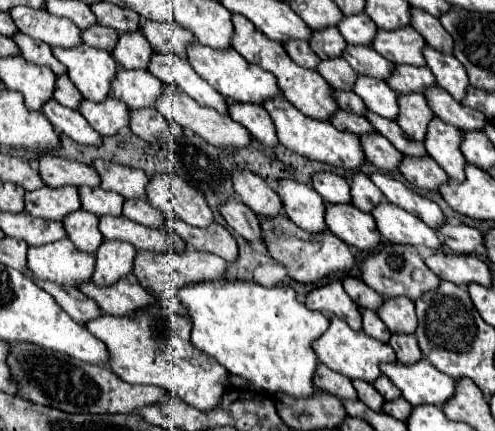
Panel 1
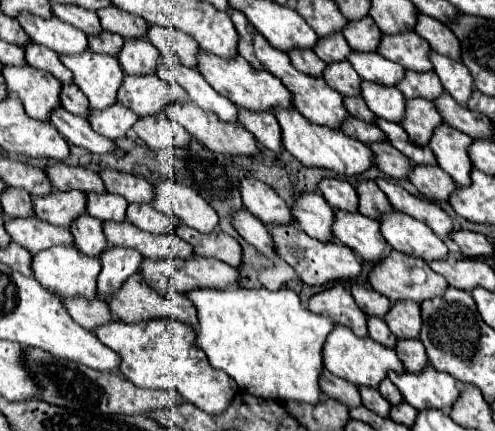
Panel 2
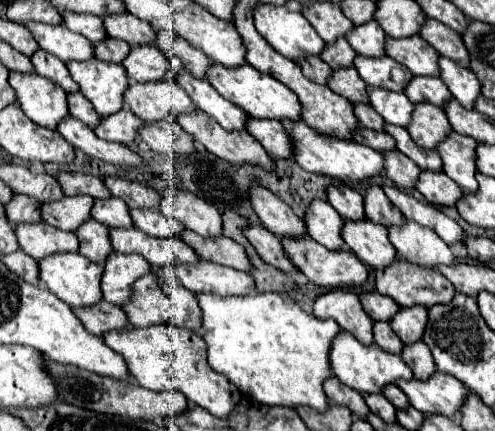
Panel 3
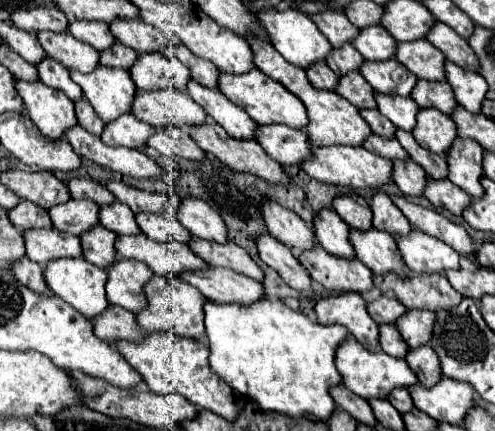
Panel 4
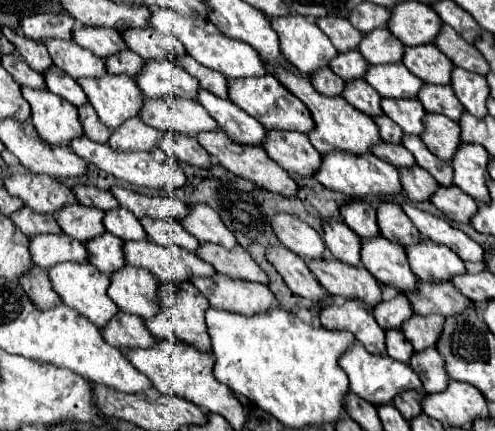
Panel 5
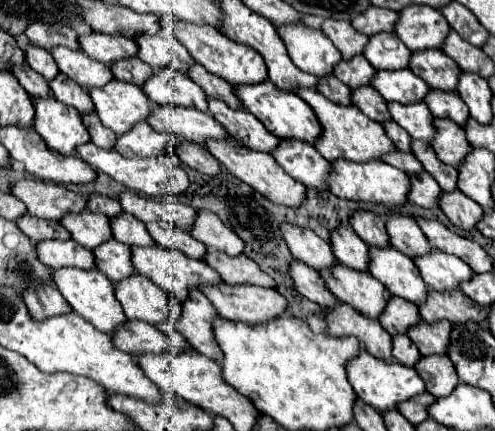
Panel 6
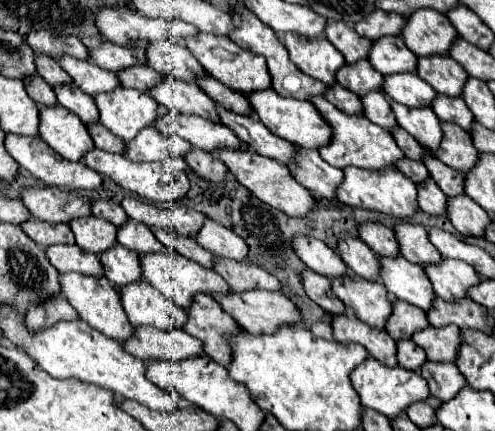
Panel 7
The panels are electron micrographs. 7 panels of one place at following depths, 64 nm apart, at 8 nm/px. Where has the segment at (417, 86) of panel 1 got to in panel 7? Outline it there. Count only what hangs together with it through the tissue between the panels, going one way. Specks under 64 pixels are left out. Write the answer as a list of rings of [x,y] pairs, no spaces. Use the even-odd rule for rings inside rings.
[[[436,96],[436,102],[432,102],[432,110],[438,114],[442,122],[454,122],[460,128],[472,132],[474,114],[466,108],[464,98],[450,98],[450,96]]]

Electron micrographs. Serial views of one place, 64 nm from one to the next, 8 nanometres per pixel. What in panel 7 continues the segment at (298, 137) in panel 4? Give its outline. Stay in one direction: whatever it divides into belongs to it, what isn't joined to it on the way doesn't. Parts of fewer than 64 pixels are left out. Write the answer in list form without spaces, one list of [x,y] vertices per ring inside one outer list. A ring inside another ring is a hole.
[[[300,148],[300,164],[294,164],[290,170],[294,178],[318,198],[336,200],[336,190],[344,180],[344,172],[326,164],[318,150]]]

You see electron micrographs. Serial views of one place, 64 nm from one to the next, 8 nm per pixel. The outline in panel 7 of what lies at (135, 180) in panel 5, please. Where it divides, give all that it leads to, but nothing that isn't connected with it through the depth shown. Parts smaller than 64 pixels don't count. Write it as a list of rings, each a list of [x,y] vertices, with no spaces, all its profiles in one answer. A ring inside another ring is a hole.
[[[94,148],[92,152],[86,152],[84,154],[84,164],[92,170],[96,170],[98,174],[102,176],[108,176],[112,178],[116,184],[120,184],[124,190],[128,192],[134,192],[138,194],[140,198],[144,198],[146,202],[152,202],[152,204],[158,204],[158,202],[170,202],[170,200],[182,200],[186,196],[186,192],[190,190],[190,182],[188,182],[188,176],[182,172],[182,170],[176,170],[176,172],[170,172],[166,170],[162,164],[136,164],[132,160],[128,160],[126,156],[122,154],[108,154],[104,150],[98,150]]]

